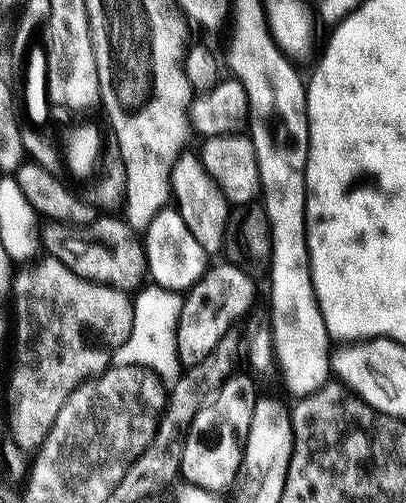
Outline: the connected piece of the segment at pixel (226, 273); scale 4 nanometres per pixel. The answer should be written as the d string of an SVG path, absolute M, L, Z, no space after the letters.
M221 263L211 264L203 277L185 290L182 298L182 310L176 327L176 351L178 364L189 367L200 363L213 351L220 339L235 328L238 320L243 320L242 315L249 309L254 299L254 285L245 268L241 265Z

